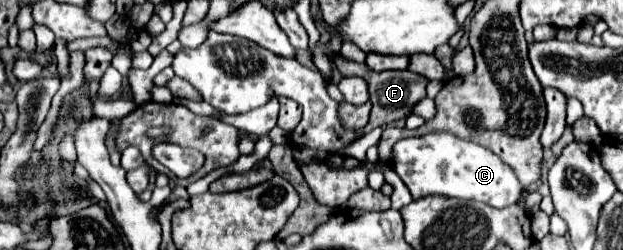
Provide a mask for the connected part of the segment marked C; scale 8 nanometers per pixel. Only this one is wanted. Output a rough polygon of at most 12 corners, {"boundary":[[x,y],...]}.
{"boundary":[[451,133],[395,143],[413,199],[503,209],[523,191],[497,155]]}

